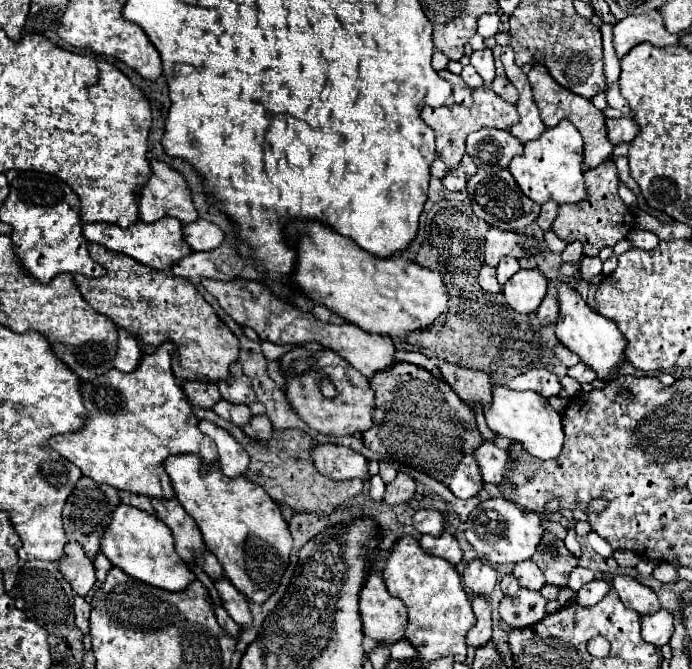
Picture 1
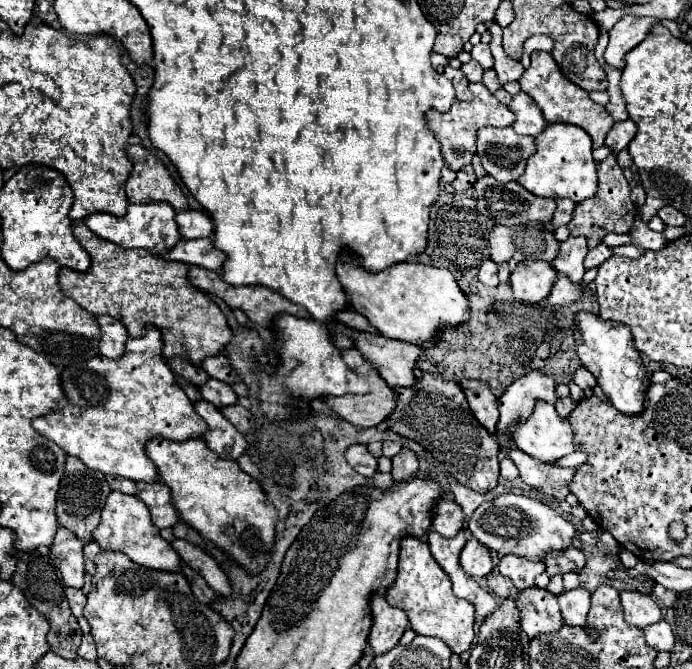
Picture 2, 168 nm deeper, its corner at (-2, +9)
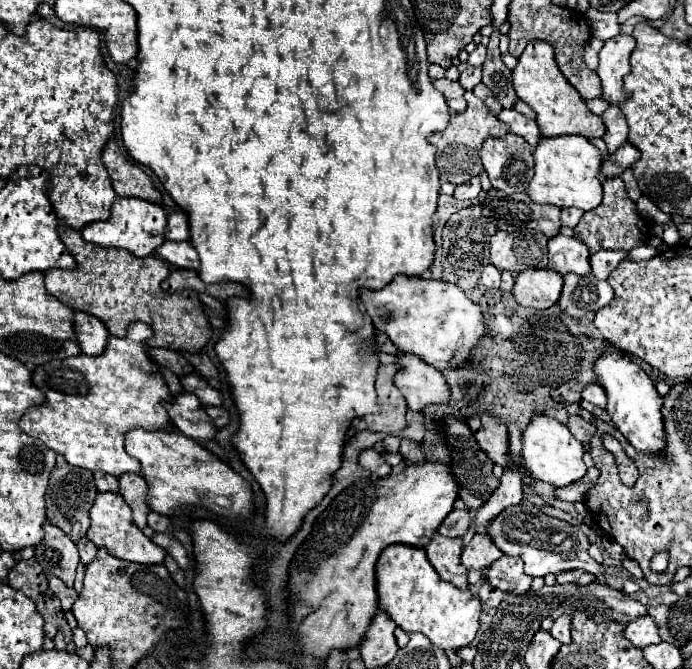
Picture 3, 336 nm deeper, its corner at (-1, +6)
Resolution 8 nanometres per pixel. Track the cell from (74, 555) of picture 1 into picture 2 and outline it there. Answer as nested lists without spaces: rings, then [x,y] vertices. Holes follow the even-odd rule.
[[[66,527],[58,529],[54,537],[54,545],[50,549],[50,559],[62,571],[62,579],[68,587],[78,587],[78,589],[84,587],[86,569],[82,557],[82,543]]]

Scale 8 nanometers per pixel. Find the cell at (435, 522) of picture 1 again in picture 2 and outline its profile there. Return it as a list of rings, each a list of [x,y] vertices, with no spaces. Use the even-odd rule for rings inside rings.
[[[440,499],[436,507],[432,509],[432,519],[430,519],[432,531],[440,533],[442,537],[452,537],[464,527],[464,513],[458,503],[452,499]]]

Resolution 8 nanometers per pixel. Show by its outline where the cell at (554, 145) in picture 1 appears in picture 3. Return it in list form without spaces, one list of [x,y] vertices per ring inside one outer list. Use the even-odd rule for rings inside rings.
[[[541,138],[535,152],[535,176],[527,194],[537,204],[553,204],[559,208],[581,208],[589,212],[601,204],[599,168],[603,162],[601,152],[587,138]]]

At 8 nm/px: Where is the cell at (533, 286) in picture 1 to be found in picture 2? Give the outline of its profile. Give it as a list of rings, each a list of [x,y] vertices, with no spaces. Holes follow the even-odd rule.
[[[526,259],[514,267],[510,275],[510,287],[518,301],[540,303],[548,297],[556,277],[558,273],[550,263]]]

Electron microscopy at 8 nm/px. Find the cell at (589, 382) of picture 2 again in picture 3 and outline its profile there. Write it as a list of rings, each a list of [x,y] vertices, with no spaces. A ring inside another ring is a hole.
[[[591,384],[591,386],[587,386],[587,388],[583,390],[583,400],[591,402],[591,404],[597,406],[597,408],[605,408],[605,406],[607,406],[607,394],[605,394],[605,390],[603,390],[601,386],[597,386],[597,384]]]

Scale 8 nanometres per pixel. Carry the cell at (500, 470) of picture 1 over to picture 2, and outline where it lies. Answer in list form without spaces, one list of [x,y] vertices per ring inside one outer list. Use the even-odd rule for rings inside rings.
[[[504,457],[504,459],[500,461],[500,475],[502,475],[504,479],[508,479],[508,481],[516,481],[516,479],[520,477],[518,467],[516,467],[514,461],[508,459],[508,457]]]

